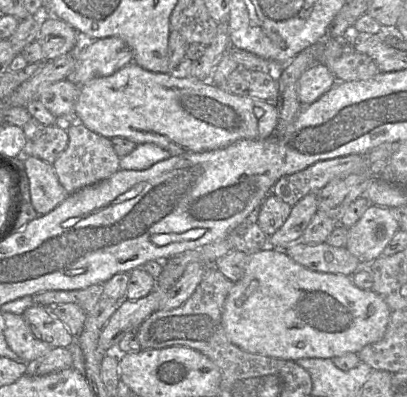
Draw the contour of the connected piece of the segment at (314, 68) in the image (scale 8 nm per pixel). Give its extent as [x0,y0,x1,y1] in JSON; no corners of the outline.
[296,63,337,106]

